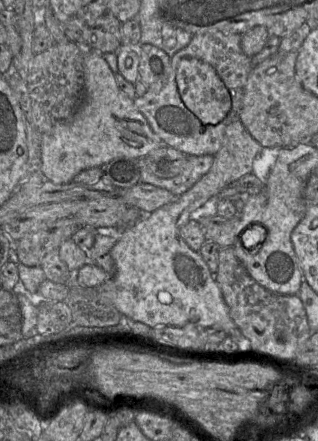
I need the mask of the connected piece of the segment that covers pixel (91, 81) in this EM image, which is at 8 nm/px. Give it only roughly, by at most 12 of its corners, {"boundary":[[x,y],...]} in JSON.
{"boundary":[[84,50],[73,116],[42,135],[41,171],[83,170],[166,146],[120,90]]}

